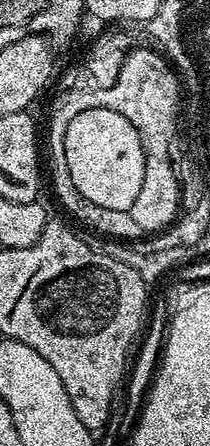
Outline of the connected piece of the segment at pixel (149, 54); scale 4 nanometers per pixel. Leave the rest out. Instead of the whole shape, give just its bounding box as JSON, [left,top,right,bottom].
[98,48,181,232]

